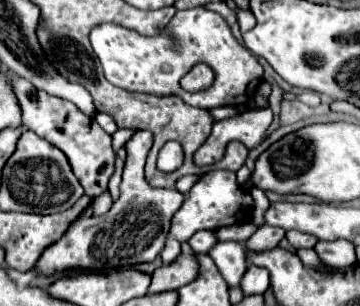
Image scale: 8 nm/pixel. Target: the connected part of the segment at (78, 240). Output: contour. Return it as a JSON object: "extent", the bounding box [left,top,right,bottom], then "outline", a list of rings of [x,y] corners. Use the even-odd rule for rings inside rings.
{"extent":[35,132,185,278],"outline":[[[135,132],[127,140],[121,198],[107,214],[79,218],[77,222],[73,222],[73,226],[69,226],[67,234],[59,242],[43,250],[35,266],[37,276],[49,278],[57,272],[67,270],[95,270],[97,274],[109,274],[113,270],[127,270],[143,262],[153,262],[161,254],[169,232],[171,216],[179,210],[185,196],[169,188],[151,188],[145,182],[143,166],[151,144],[153,136],[149,132]]]}

